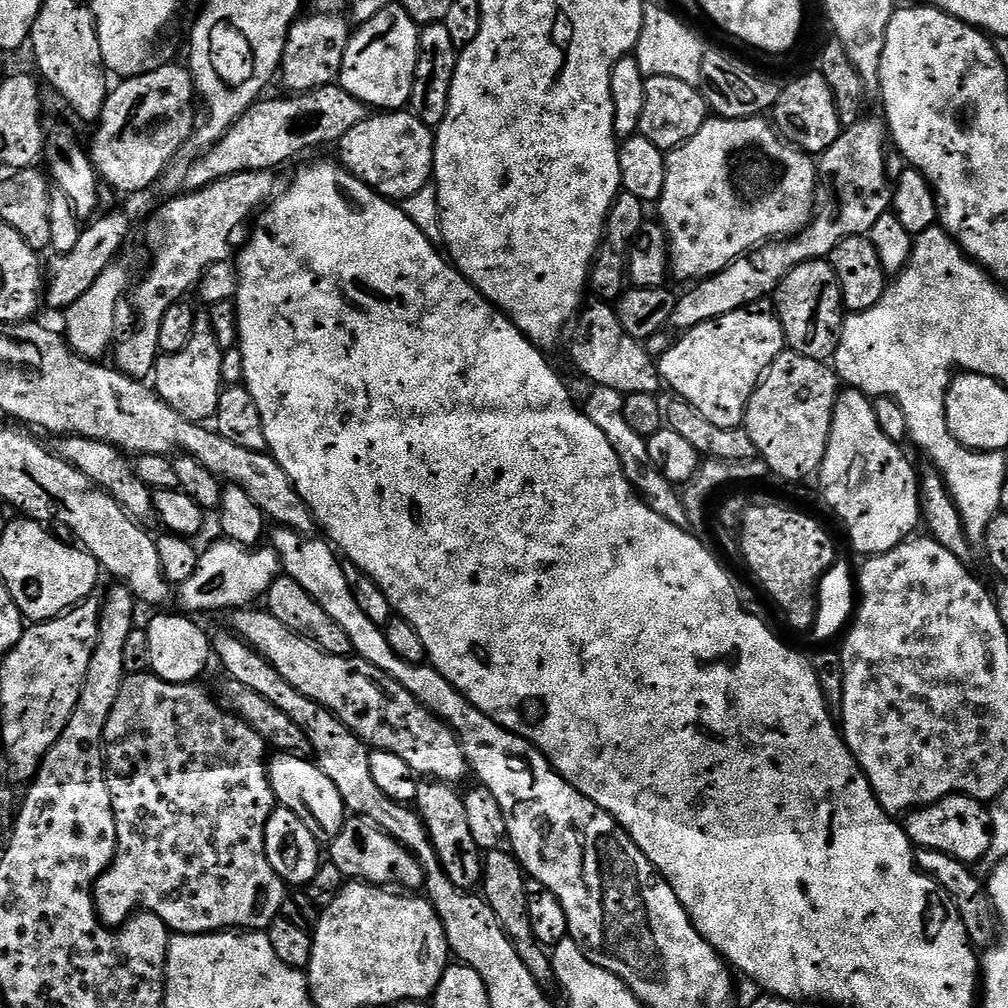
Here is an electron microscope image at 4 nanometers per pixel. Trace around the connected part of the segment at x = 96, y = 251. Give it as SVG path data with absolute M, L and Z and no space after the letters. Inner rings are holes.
M108 212L104 217L93 219L81 231L74 250L63 254L53 255L53 260L46 264L46 279L42 284L42 300L52 308L67 310L98 282L98 278L111 264L117 263L120 251L132 232L132 220L124 212Z

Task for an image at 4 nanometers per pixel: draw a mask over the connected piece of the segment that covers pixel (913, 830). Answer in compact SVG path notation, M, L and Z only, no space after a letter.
M947 796L925 808L913 808L903 817L902 827L917 849L929 848L950 854L969 866L983 861L992 841L992 813L989 805L973 796Z

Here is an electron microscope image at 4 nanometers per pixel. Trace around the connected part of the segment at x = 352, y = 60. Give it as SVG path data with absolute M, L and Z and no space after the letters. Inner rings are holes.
M394 2L353 31L346 46L346 58L342 62L338 83L369 109L403 109L412 99L419 49L420 28L412 21L410 14Z

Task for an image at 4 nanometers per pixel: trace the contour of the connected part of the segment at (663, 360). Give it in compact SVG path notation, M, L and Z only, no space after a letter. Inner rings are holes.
M760 306L753 308L739 308L730 314L722 314L722 318L714 318L710 322L702 322L702 326L689 328L683 333L683 335L681 335L684 336L681 340L677 339L670 347L668 347L667 350L665 350L664 353L660 355L660 357L658 357L658 367L660 370L661 381L663 381L667 387L669 384L669 386L676 391L675 395L679 397L679 399L690 402L690 406L694 406L694 410L699 410L699 412L701 412L708 421L714 422L714 426L722 426L723 428L738 428L743 425L744 415L746 414L748 403L754 394L754 390L759 386L760 381L763 380L764 373L768 371L768 367L770 367L777 358L779 358L781 352L785 351L786 345L784 342L784 331L780 325L779 318L776 317L775 311L768 310L768 312L763 312L762 309L763 307Z

